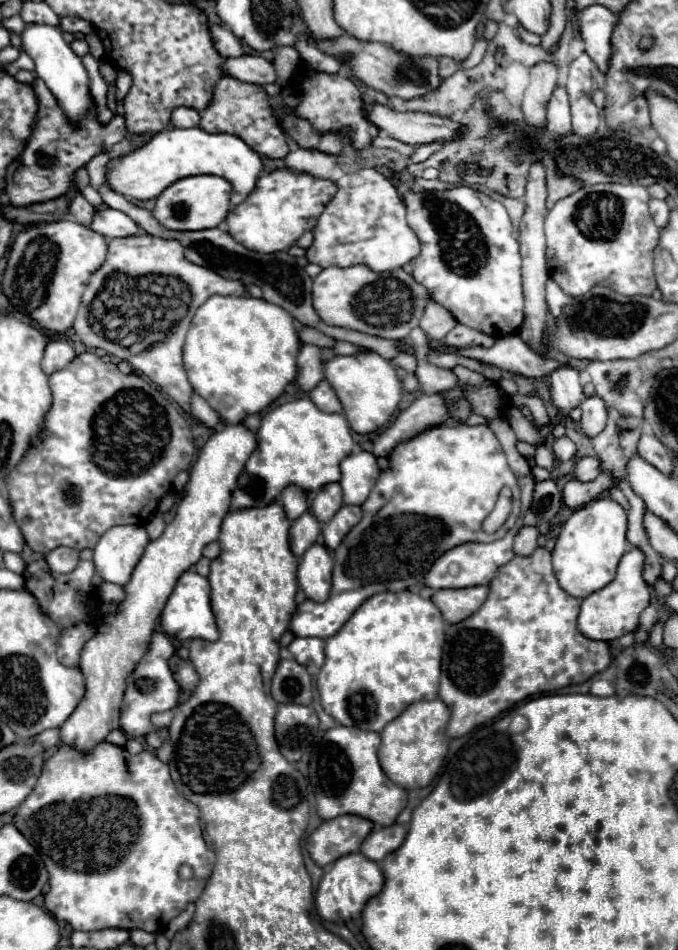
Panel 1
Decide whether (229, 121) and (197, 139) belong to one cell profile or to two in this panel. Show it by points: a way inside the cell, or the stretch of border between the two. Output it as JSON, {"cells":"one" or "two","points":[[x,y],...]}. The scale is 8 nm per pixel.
{"cells":"two","points":[[198,127],[211,133],[234,134],[234,136],[244,140],[246,144],[249,144],[263,157]]}

